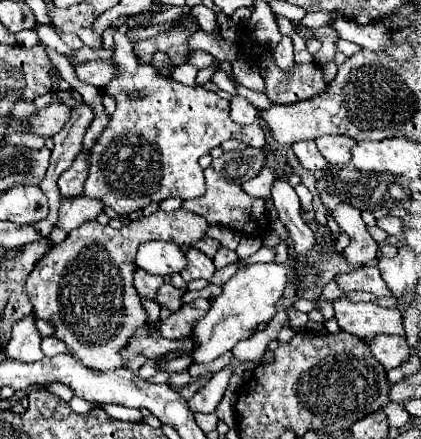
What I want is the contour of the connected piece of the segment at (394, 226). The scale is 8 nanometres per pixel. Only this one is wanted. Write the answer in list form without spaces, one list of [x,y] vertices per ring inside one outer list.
[[[384,216],[384,218],[376,220],[376,226],[388,234],[394,234],[394,236],[404,234],[404,222],[400,218],[394,218],[394,216]]]

